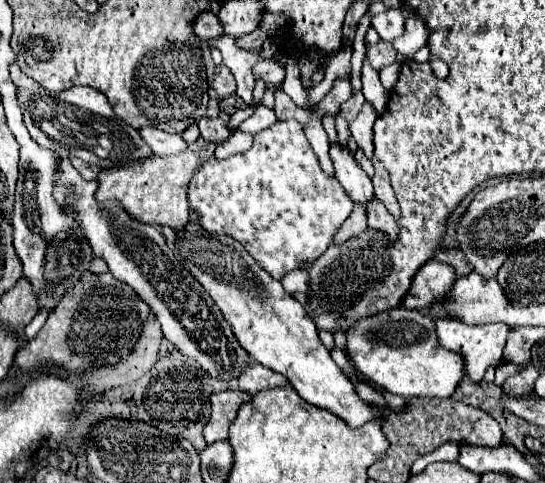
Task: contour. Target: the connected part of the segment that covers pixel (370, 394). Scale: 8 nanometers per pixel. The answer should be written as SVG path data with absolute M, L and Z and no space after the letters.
M346 374L348 379L353 383L358 396L367 403L374 403L379 407L386 408L386 402L381 394L379 394L372 387L352 379L350 375Z

